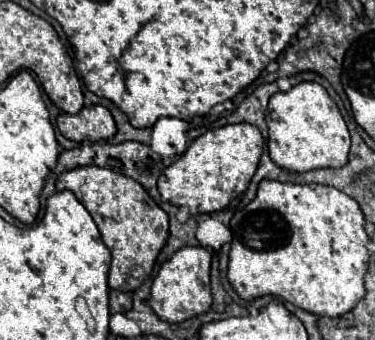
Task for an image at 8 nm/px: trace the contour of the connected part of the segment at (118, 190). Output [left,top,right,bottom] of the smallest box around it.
[57,166,169,292]

